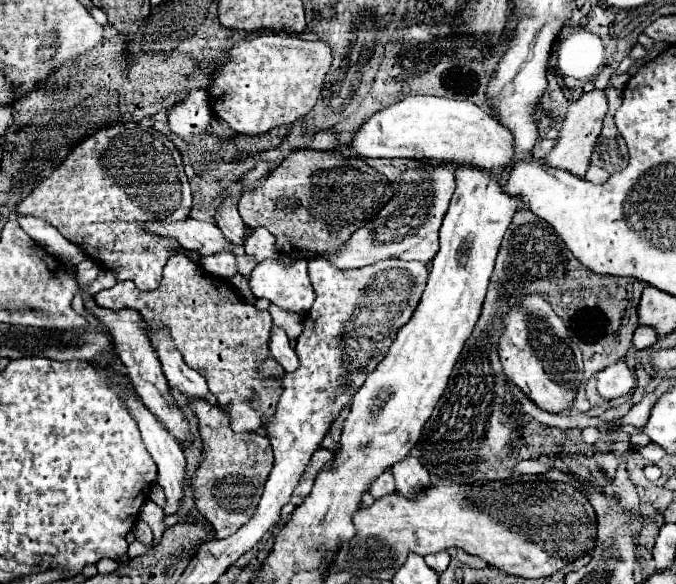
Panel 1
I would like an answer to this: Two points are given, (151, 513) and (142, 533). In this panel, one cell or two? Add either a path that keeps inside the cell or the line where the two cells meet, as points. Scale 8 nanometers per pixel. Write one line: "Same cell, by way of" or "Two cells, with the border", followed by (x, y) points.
Two cells, with the border (139, 519), (143, 520), (143, 522), (146, 522), (151, 527), (153, 535), (152, 541)

